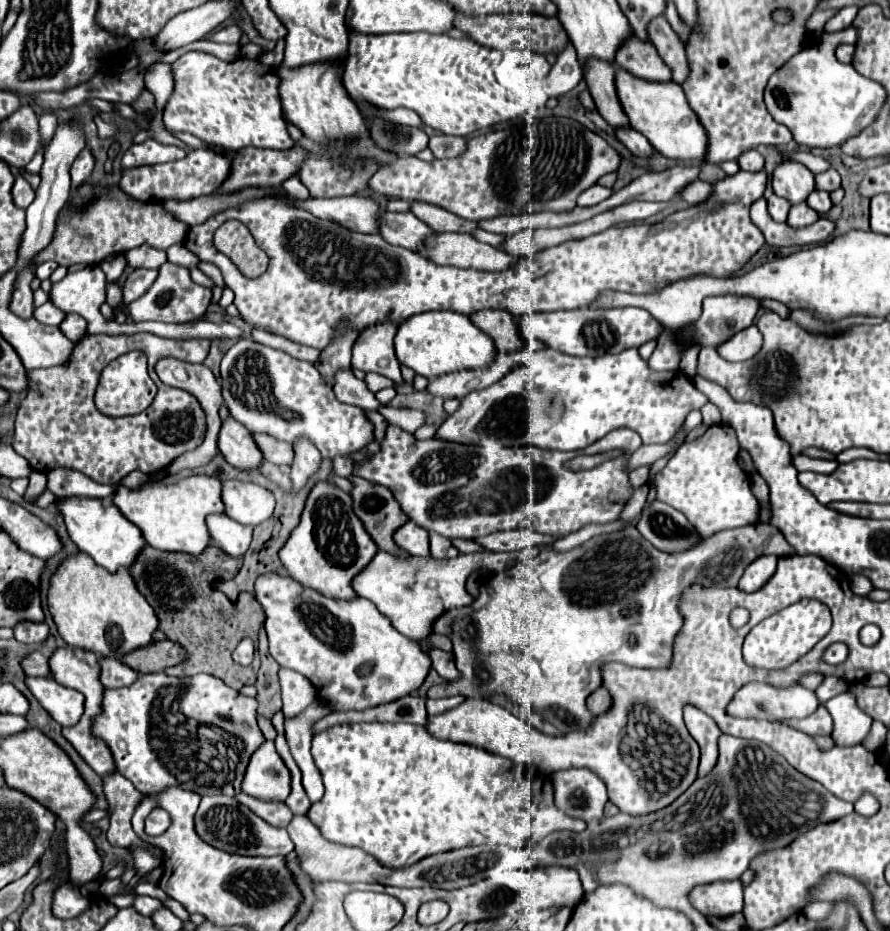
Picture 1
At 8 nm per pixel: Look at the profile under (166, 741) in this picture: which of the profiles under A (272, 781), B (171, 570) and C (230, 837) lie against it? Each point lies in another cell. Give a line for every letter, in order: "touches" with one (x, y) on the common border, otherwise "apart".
A: touches (248, 763)
B: touches (203, 673)
C: touches (218, 794)

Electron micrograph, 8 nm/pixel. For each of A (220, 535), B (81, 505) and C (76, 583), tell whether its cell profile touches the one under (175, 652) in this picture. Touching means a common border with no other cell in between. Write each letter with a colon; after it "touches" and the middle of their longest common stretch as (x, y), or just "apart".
A: apart
B: apart
C: touches (136, 648)

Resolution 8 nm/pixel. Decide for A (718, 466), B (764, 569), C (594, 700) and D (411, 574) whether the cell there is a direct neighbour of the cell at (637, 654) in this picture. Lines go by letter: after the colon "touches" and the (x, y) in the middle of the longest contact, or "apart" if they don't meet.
A: touches (734, 527)
B: touches (754, 560)
C: touches (586, 704)
D: touches (449, 609)

